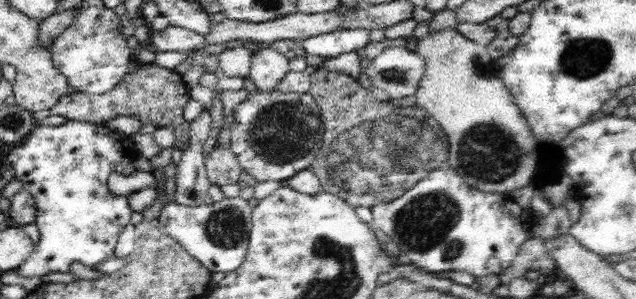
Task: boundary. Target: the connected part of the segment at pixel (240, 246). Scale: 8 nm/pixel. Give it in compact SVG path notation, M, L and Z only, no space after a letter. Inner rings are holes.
M237 196L223 198L212 204L198 206L182 205L176 201L168 202L159 215L159 229L174 237L180 246L196 258L206 269L216 273L236 271L244 261L249 249L249 231L252 226L252 209L248 200Z

